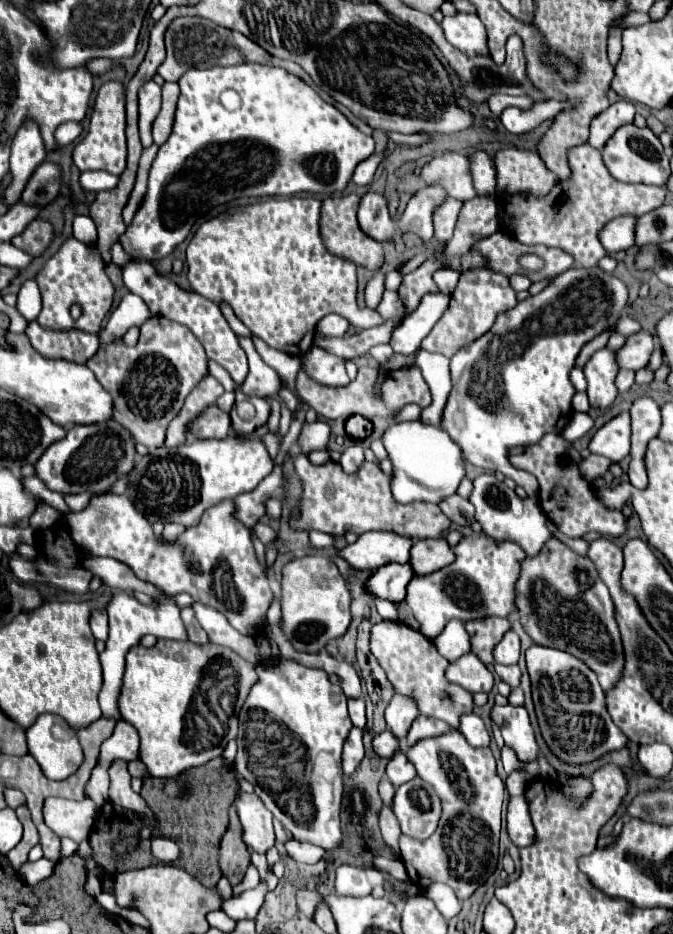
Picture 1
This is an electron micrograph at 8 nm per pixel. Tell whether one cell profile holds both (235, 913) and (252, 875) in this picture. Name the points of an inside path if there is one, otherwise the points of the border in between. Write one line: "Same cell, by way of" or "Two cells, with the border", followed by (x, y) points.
Two cells, with the border (233, 895), (241, 894), (246, 890), (253, 890), (254, 888), (256, 888), (256, 886), (258, 886), (261, 880)

